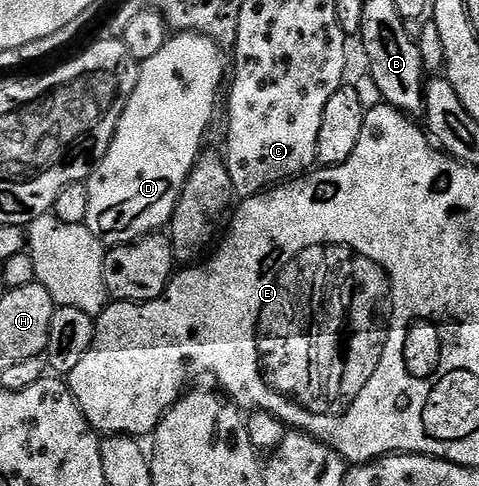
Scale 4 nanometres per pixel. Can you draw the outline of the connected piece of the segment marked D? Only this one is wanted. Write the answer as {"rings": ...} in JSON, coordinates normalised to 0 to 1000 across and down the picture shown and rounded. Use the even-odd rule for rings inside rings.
{"rings":[[[380,64],[353,78],[340,93],[340,101],[332,101],[332,109],[324,109],[324,117],[307,117],[292,132],[282,191],[273,191],[273,208],[265,208],[265,224],[257,224],[257,241],[248,241],[248,257],[240,265],[240,282],[232,290],[223,315],[203,333],[203,342],[196,344],[182,370],[186,403],[182,405],[182,447],[175,461],[213,504],[278,500],[286,492],[296,492],[303,484],[315,484],[351,469],[353,457],[361,451],[361,440],[370,428],[374,405],[390,381],[390,364],[399,356],[399,348],[411,337],[411,325],[424,317],[424,305],[430,300],[430,296],[426,298],[428,276],[434,274],[436,259],[445,253],[445,235],[453,228],[453,202],[459,195],[463,202],[466,195],[461,160],[468,154],[472,160],[474,154],[474,121],[472,115],[468,121],[461,111],[466,111],[463,99],[441,76],[415,72],[409,64]]]}

